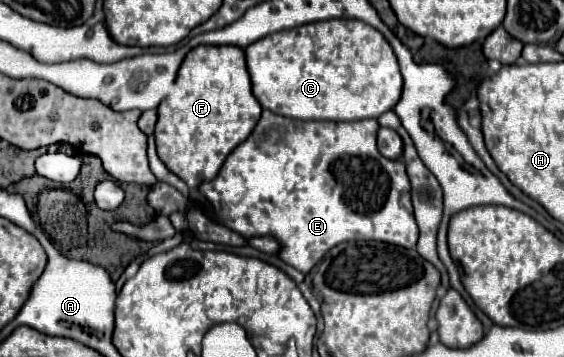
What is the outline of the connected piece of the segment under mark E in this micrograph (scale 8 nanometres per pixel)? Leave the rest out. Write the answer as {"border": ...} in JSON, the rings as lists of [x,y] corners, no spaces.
{"border":[[[265,109],[251,135],[229,153],[219,175],[199,187],[211,205],[211,219],[245,239],[273,235],[283,245],[279,257],[301,273],[309,273],[329,249],[345,241],[358,245],[383,241],[413,249],[419,229],[413,217],[409,177],[401,159],[391,161],[379,153],[377,129],[377,119],[345,123],[299,121]]]}

